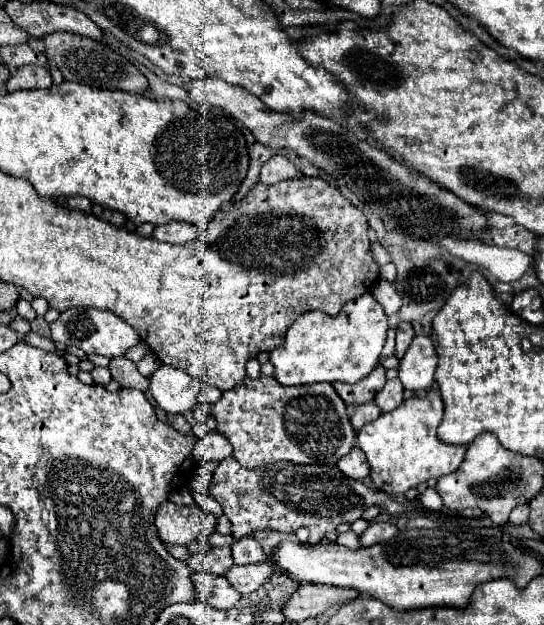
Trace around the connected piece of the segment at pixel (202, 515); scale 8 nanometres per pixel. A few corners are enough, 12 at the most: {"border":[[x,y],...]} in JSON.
{"border":[[165,502],[155,512],[165,544],[189,546],[215,532],[217,518],[197,504]]}

